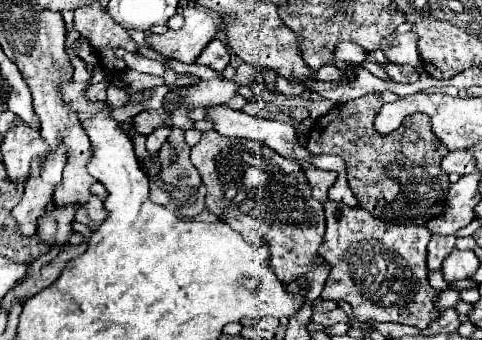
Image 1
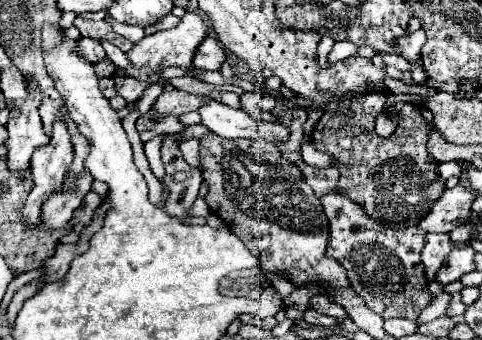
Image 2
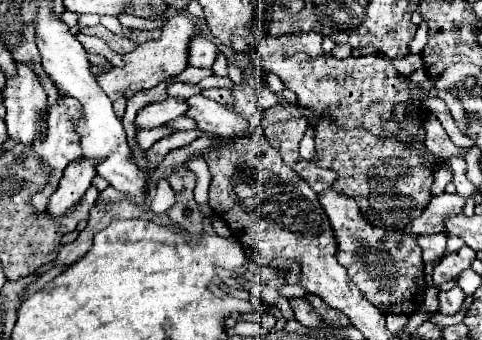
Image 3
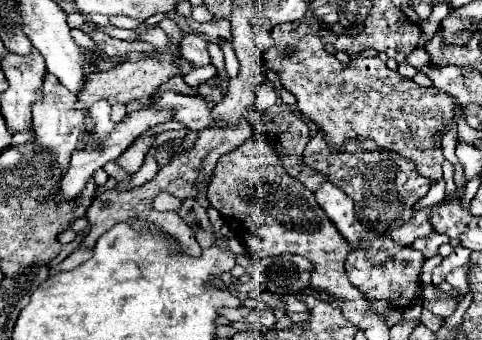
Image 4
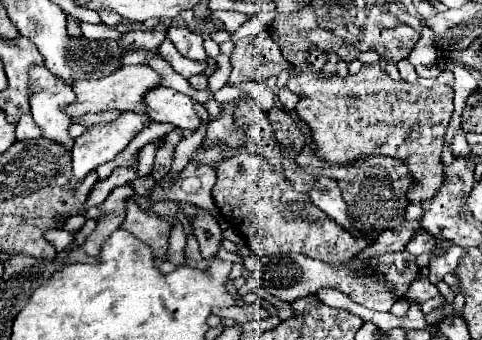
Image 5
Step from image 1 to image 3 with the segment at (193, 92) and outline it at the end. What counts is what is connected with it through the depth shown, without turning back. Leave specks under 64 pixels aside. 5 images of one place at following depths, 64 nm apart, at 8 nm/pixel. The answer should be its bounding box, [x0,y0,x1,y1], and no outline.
[136,96,188,128]

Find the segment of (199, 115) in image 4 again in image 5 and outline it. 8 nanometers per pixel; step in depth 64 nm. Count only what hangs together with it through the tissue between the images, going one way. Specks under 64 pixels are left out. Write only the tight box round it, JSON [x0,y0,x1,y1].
[144,88,202,130]

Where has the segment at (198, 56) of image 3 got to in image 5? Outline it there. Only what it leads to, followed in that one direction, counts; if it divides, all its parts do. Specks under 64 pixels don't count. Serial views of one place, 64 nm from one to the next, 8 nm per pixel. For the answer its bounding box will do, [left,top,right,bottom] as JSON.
[168,28,208,62]

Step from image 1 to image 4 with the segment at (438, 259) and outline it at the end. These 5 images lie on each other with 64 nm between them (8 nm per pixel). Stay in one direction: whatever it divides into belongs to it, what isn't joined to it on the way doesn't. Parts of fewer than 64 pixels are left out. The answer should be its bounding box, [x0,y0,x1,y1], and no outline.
[412,232,448,258]

